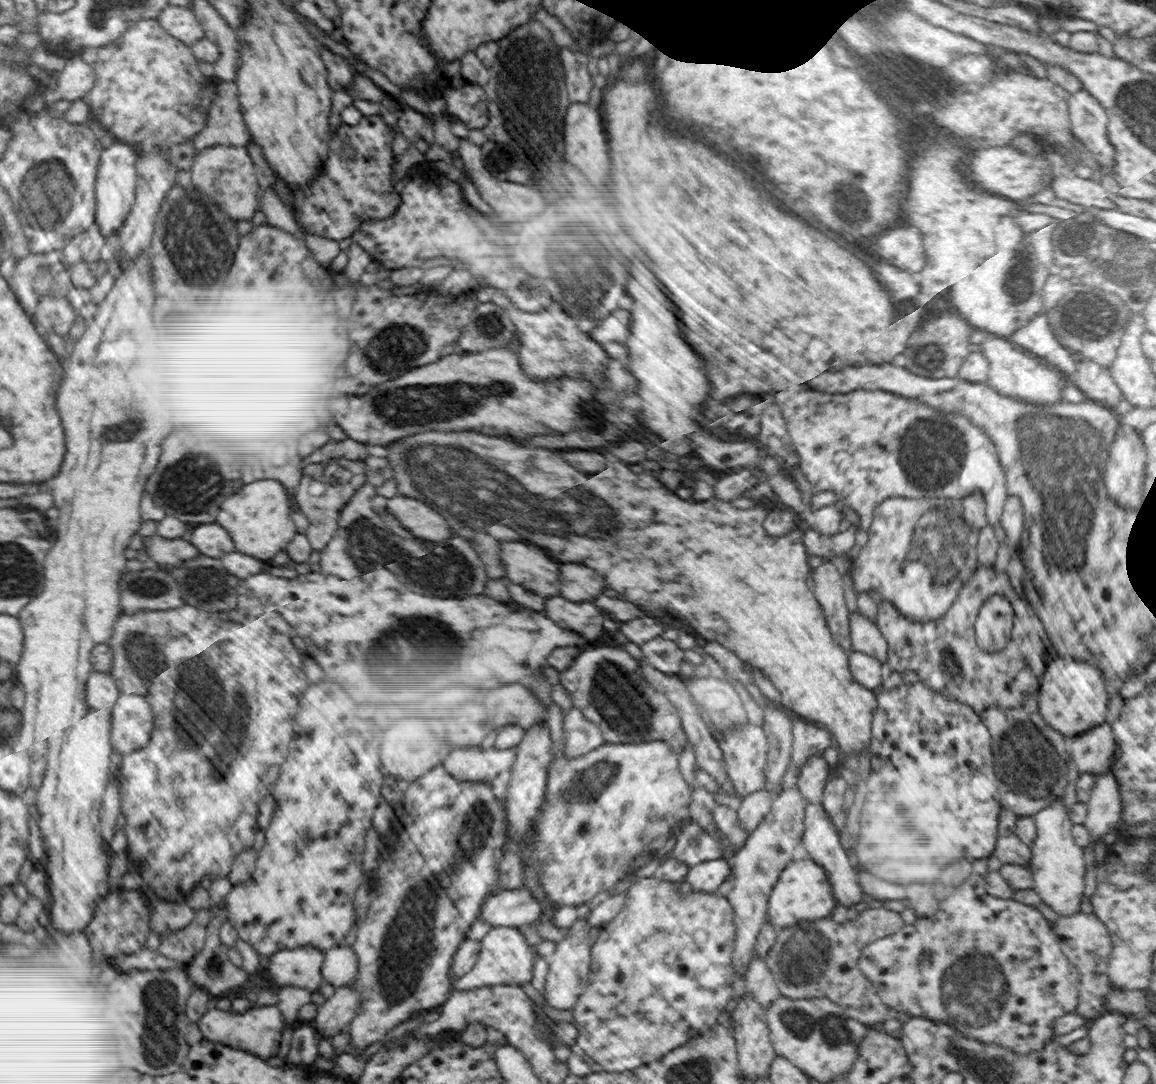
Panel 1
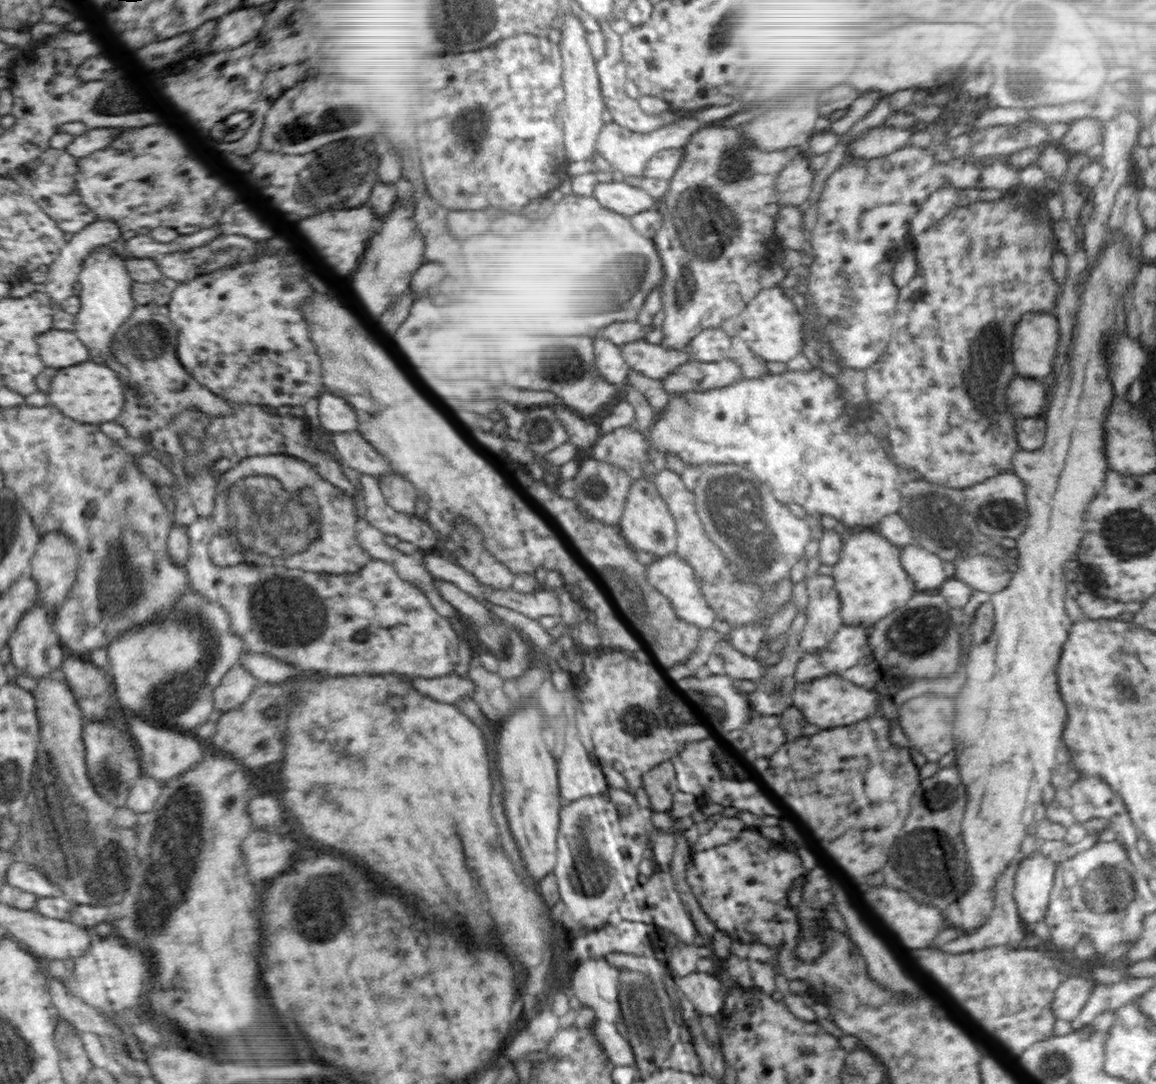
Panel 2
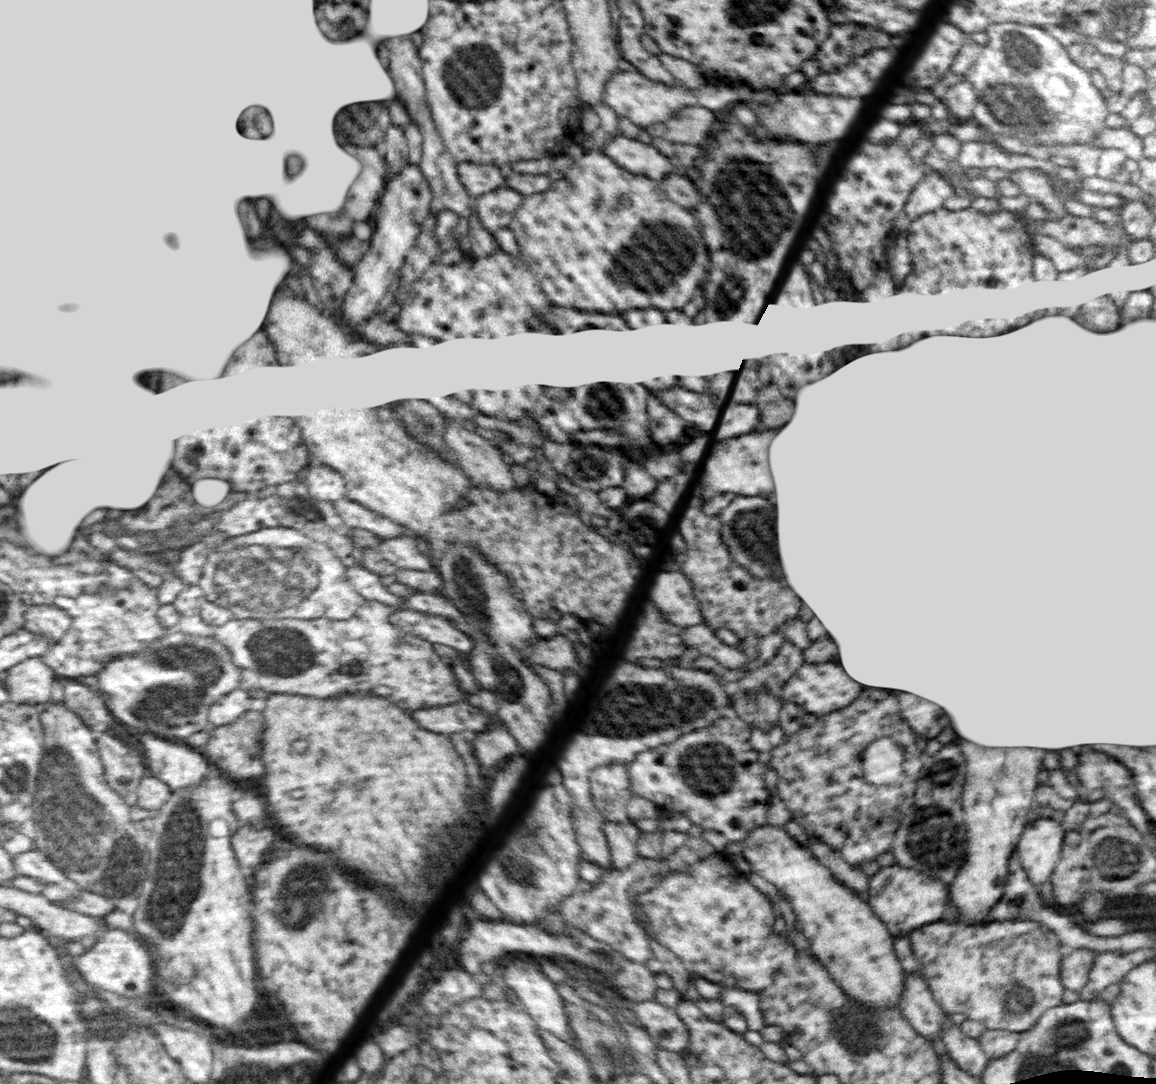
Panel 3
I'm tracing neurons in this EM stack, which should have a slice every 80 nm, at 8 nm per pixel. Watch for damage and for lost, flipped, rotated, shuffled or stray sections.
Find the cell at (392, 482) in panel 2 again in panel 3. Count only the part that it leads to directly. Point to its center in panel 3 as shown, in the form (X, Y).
(400, 549)

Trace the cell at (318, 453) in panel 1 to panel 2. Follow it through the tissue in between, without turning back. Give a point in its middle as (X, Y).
(740, 667)

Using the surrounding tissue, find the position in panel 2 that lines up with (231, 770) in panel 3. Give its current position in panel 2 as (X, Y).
(237, 767)

